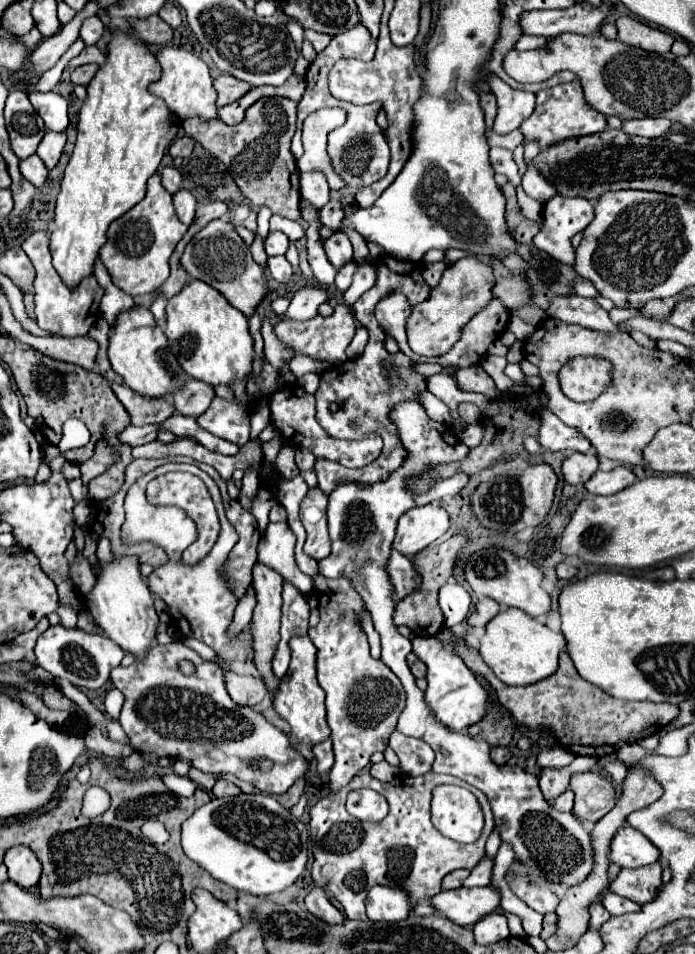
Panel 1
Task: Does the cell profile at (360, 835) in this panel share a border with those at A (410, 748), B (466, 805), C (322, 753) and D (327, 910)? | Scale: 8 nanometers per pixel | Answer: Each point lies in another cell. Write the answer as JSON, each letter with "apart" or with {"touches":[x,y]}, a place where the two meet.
{"A":{"touches":[415,775]},"B":{"touches":[439,829]},"C":"apart","D":{"touches":[331,898]}}

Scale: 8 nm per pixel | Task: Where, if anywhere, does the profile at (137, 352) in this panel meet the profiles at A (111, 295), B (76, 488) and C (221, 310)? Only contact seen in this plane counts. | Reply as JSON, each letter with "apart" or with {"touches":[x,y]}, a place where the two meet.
{"A":{"touches":[122,312]},"B":"apart","C":{"touches":[174,354]}}

